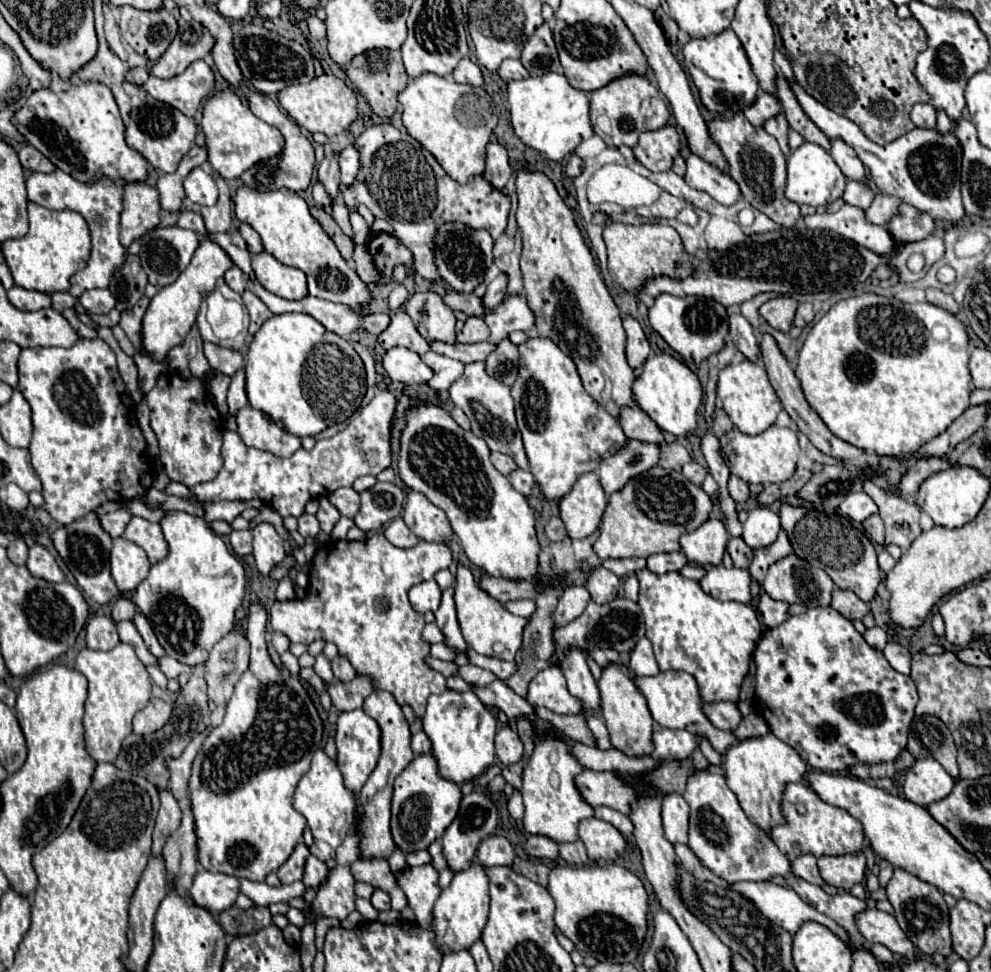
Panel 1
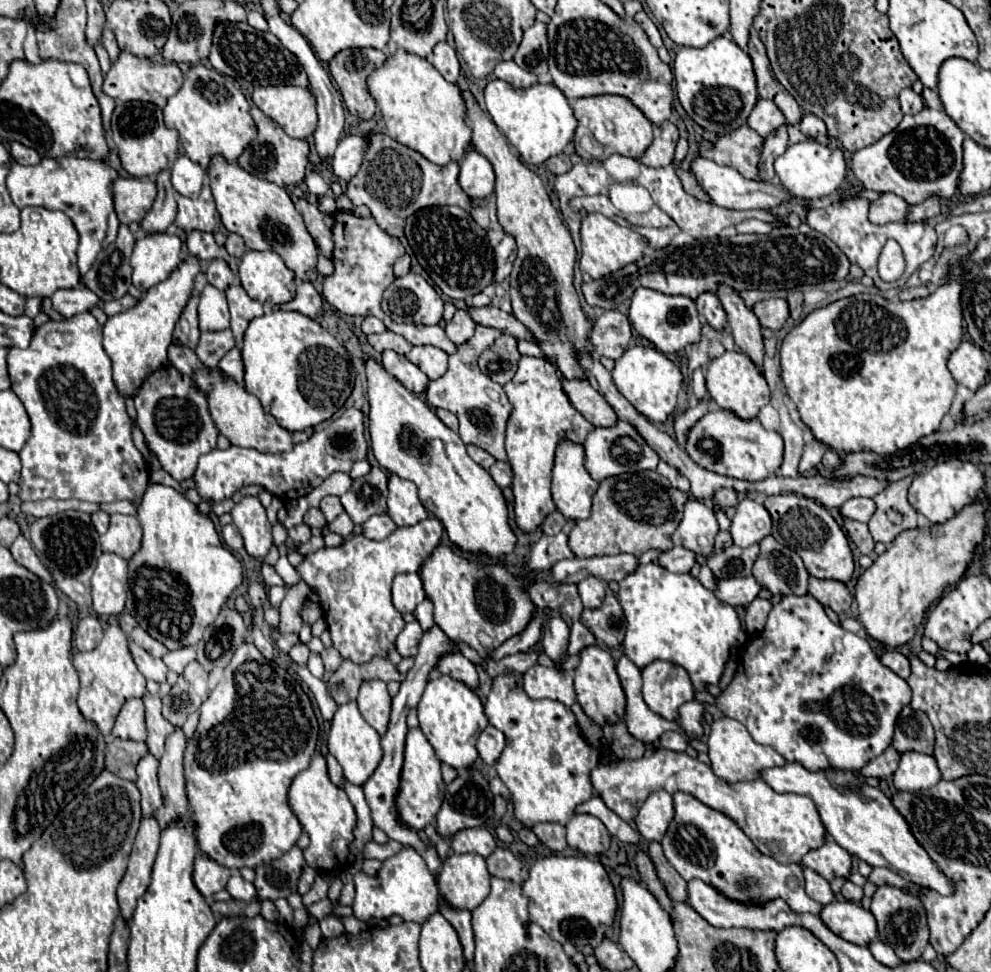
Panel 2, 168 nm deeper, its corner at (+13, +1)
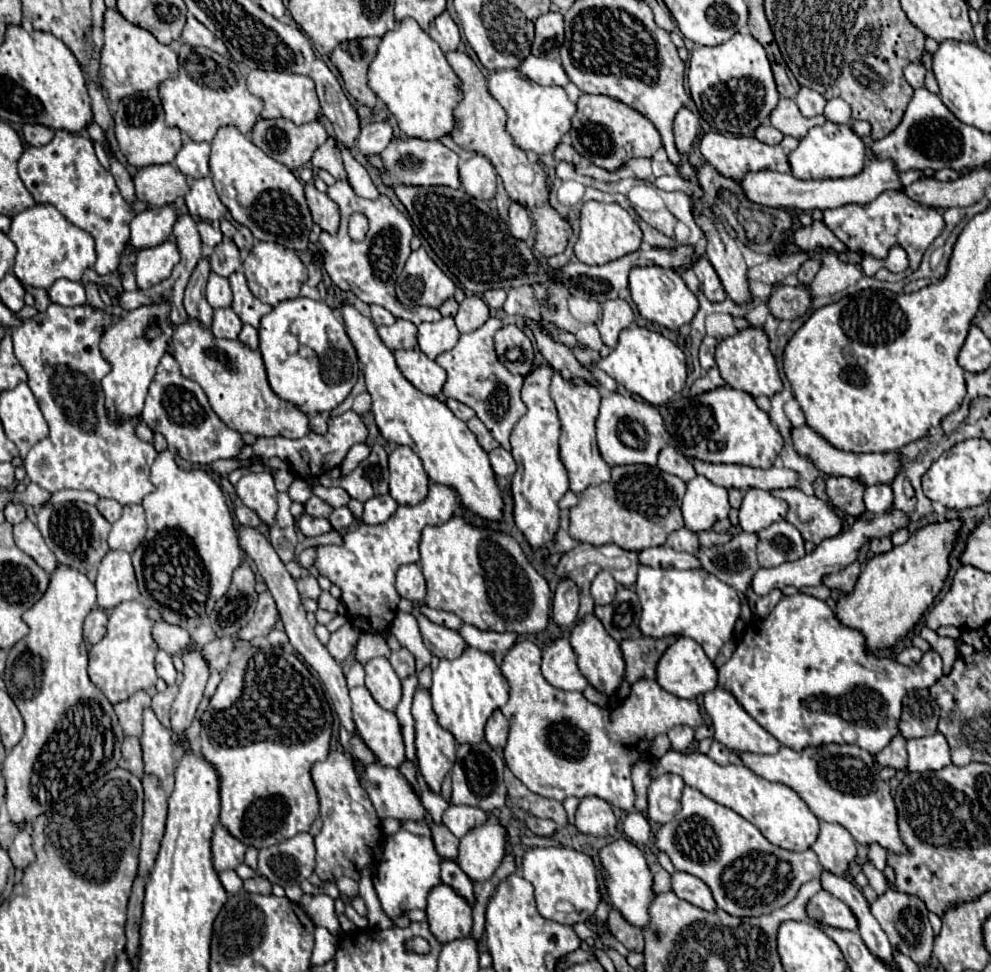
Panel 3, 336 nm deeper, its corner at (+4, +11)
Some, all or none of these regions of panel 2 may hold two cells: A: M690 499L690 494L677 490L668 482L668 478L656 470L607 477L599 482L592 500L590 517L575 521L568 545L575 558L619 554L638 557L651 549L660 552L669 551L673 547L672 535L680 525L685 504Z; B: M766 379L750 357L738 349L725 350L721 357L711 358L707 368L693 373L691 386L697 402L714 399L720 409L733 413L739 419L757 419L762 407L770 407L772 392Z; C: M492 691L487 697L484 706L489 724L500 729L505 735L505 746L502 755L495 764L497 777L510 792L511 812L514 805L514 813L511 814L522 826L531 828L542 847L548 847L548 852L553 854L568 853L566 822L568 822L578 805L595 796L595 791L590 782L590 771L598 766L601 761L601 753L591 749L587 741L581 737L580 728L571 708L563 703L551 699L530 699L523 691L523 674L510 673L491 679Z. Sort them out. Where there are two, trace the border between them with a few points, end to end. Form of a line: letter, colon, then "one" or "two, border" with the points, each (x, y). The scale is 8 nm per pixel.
A: one
B: two, border (704, 369), (704, 383), (709, 397)
C: two, border (565, 825), (559, 822), (539, 822), (531, 828)

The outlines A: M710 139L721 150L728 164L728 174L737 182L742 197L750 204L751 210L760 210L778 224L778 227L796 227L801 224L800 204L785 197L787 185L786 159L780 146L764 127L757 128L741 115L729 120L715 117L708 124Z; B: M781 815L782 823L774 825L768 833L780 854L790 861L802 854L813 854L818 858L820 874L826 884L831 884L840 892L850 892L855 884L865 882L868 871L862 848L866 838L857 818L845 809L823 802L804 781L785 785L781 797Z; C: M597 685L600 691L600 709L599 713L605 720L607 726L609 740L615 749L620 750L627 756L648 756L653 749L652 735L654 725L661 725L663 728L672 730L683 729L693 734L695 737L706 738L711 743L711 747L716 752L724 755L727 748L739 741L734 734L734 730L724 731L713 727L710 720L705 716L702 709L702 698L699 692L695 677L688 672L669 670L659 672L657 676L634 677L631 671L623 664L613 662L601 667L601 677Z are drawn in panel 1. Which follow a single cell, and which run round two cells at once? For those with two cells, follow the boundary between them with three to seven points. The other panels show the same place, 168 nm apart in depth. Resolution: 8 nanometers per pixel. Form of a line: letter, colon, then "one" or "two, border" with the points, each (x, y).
A: one
B: two, border (861, 851), (839, 855), (822, 855), (818, 859)
C: two, border (634, 677), (633, 681), (644, 697), (646, 706), (655, 723)

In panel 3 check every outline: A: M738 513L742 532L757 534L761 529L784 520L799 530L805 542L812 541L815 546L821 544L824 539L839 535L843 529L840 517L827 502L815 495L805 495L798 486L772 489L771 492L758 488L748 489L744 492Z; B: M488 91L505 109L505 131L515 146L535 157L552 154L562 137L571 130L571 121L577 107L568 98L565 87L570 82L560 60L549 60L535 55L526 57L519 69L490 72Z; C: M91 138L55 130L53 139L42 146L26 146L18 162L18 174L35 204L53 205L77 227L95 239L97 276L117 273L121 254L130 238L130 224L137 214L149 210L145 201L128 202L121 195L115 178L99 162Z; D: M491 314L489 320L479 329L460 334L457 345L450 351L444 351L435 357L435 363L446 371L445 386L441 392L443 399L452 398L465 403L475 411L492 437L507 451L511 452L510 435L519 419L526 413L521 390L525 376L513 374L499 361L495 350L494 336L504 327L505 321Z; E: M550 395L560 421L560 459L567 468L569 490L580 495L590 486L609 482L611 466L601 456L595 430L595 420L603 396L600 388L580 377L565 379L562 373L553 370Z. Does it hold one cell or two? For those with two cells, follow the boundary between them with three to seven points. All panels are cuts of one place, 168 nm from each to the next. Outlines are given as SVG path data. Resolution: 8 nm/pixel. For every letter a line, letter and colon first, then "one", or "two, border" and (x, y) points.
A: two, border (770, 493), (783, 499), (788, 506), (784, 520)
B: two, border (517, 70), (541, 85), (564, 87)
C: one
D: one
E: one

